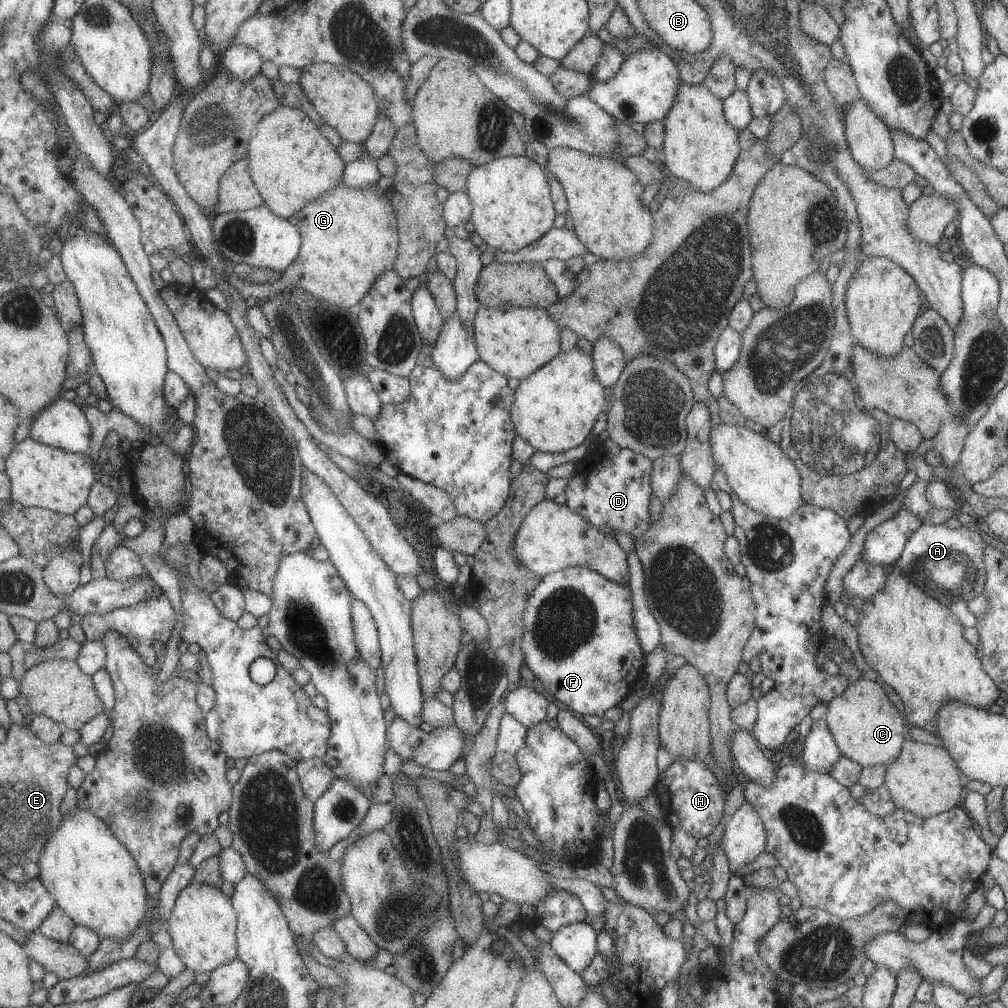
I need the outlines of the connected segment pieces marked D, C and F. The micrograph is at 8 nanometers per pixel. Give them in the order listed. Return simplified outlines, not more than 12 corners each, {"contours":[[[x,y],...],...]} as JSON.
{"contours":[[[609,438],[565,486],[597,532],[649,530],[651,460]],[[863,676],[829,700],[823,718],[859,767],[897,760],[903,718]],[[568,567],[523,608],[523,662],[602,718],[645,655],[628,586]]]}

